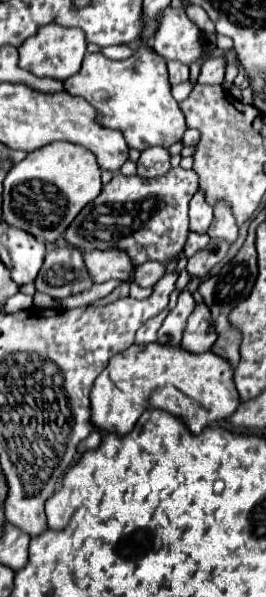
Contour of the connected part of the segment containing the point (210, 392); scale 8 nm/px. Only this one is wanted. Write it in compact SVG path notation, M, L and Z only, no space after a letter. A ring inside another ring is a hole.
M159 342L133 344L113 356L105 372L95 380L91 392L93 424L105 432L127 434L139 416L149 408L161 408L181 416L193 434L217 420L229 418L239 406L239 392L233 382L233 366L215 352L193 354L179 346L163 346ZM175 388L181 390L197 406L175 406Z

